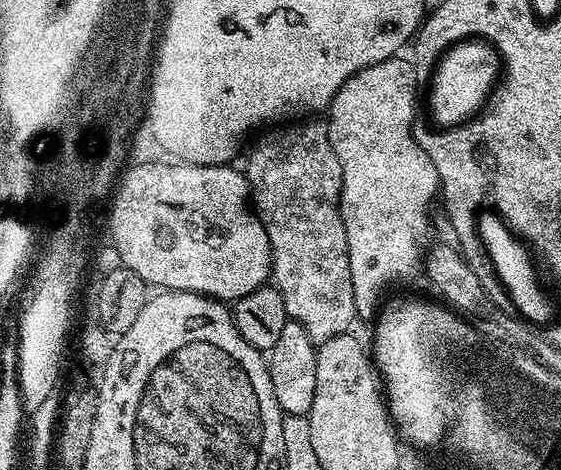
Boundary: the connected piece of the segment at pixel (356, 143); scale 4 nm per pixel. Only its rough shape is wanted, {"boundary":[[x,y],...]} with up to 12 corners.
{"boundary":[[403,56],[358,70],[325,119],[353,304],[417,277],[441,183]]}

